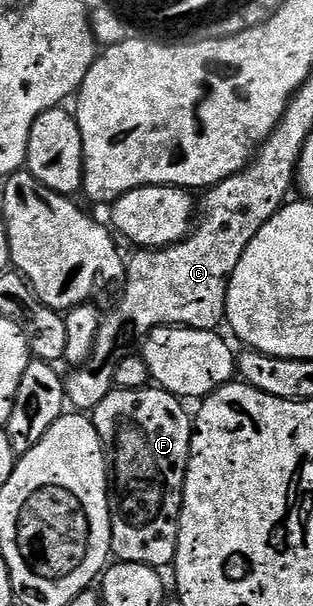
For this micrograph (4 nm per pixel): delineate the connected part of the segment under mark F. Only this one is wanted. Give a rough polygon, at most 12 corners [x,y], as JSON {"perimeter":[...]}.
{"perimeter":[[158,385],[93,412],[111,554],[170,568],[193,420]]}

